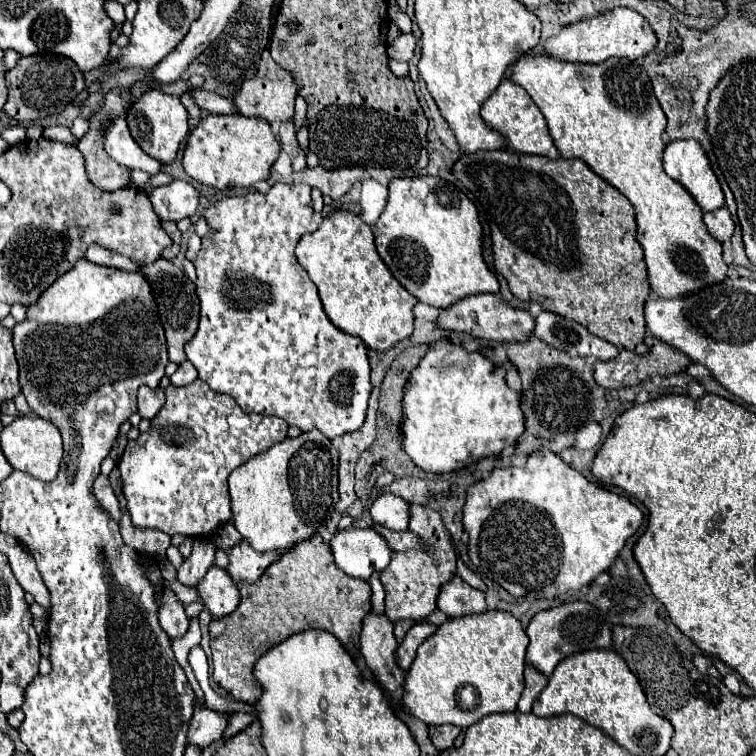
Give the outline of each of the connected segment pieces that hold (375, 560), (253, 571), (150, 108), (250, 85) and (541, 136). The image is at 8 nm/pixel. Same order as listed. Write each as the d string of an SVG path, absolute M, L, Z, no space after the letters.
M351 528L351 530L341 530L331 538L331 550L335 556L335 564L349 576L353 578L363 578L369 580L373 572L381 572L383 568L387 568L387 564L391 562L391 548L387 546L387 542L383 540L383 536L379 536L373 528Z
M239 542L229 552L229 566L227 574L233 578L235 584L255 582L267 570L267 564L275 562L281 552L255 552L249 548L247 542Z
M151 90L143 94L127 112L127 124L129 124L131 136L151 158L159 160L161 164L171 164L175 160L177 148L189 132L187 118L189 114L185 106L179 102L179 98L163 94L161 90Z
M265 50L259 60L257 74L251 80L245 80L241 88L233 94L233 104L239 114L243 116L259 116L269 122L273 120L291 120L295 114L295 96L297 96L297 84L285 68L275 64L271 54Z
M505 76L501 80L501 84L493 92L493 96L483 104L481 116L483 116L483 120L493 130L497 130L503 136L507 136L507 144L515 152L535 154L535 156L547 156L551 160L559 158L559 152L557 152L557 148L553 144L553 138L549 136L549 128L547 128L547 122L545 122L543 114L539 112L539 108L535 106L535 102L527 96L527 92L519 84L515 84L513 80L509 80L509 76Z

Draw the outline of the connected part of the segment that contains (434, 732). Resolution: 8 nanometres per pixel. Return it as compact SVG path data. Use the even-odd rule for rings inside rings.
M447 724L447 726L429 726L429 740L441 752L449 750L459 734L461 734L459 726L451 726L451 724Z

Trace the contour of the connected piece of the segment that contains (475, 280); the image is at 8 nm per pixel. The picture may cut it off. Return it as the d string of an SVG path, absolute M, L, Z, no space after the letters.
M419 176L417 194L411 178L391 180L387 206L375 222L373 234L377 252L391 274L419 302L449 308L465 296L499 292L497 276L483 258L483 228L477 206L443 178Z

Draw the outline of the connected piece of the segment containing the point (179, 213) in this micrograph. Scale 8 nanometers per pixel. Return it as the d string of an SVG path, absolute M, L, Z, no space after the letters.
M173 180L167 186L159 186L149 196L155 212L161 220L181 220L193 216L199 204L199 192L183 180Z

